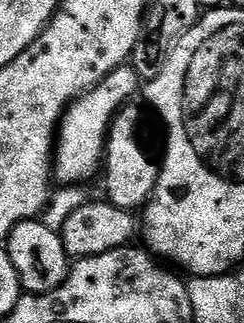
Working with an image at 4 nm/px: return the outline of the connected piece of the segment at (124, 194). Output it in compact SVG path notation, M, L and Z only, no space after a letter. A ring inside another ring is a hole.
M126 103L117 111L109 136L105 142L105 156L103 158L103 173L109 178L105 181L105 189L109 204L137 211L152 198L157 190L157 180L161 174L163 149L157 146L157 129L159 118L148 104L133 105Z

